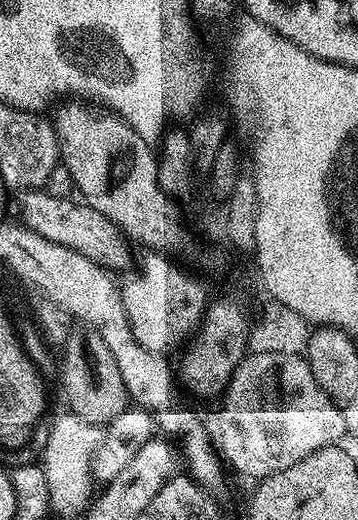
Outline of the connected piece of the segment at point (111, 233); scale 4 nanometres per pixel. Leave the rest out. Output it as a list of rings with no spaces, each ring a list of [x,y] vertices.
[[[32,190],[22,193],[17,205],[23,216],[22,221],[26,225],[31,225],[34,232],[49,238],[49,242],[57,242],[57,246],[65,246],[76,251],[106,270],[123,268],[131,260],[132,245],[120,232],[119,227],[109,222],[105,214],[93,210],[78,199],[53,198],[53,194],[46,190]]]

